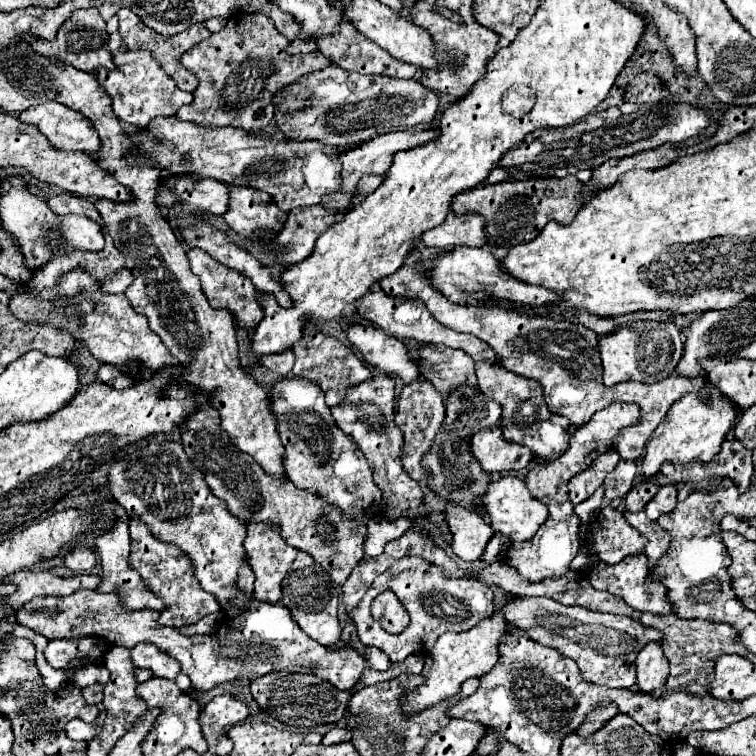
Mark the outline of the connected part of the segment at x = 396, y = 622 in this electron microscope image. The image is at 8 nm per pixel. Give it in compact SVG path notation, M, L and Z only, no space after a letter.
M382 592L372 602L372 616L382 624L386 632L402 632L410 624L408 612L392 592Z

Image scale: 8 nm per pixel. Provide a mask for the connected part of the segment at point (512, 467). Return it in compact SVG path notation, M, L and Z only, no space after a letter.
M502 422L472 436L472 452L490 474L518 472L534 460L534 454L526 446L504 440Z

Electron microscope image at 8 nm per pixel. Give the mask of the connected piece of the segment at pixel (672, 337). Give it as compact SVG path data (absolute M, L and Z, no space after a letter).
M670 320L636 322L632 326L622 328L622 332L616 332L614 336L606 336L606 340L600 338L600 356L604 366L606 388L612 388L614 384L620 384L620 382L630 382L630 380L656 384L658 380L668 378L682 358L682 346L684 346L682 332Z

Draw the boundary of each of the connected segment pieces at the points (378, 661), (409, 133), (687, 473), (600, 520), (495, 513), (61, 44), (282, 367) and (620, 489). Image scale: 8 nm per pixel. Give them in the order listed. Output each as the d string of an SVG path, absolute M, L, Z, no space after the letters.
M366 646L364 648L364 656L366 656L366 662L370 664L370 668L374 668L374 670L388 670L392 666L390 658L382 650L378 650L378 648Z
M406 130L406 132L388 132L388 134L382 134L382 136L378 136L378 138L374 138L374 140L370 140L370 142L366 142L366 144L362 144L362 146L358 146L358 148L354 148L354 150L348 150L348 152L342 152L340 154L340 162L342 162L342 190L336 194L336 200L324 200L324 204L322 206L326 206L326 208L338 208L338 210L342 210L342 208L348 208L350 206L350 200L352 200L352 194L354 194L354 190L356 190L356 184L358 184L358 180L364 176L364 174L386 174L388 172L388 168L392 166L392 160L394 160L394 154L396 152L400 152L400 150L408 150L408 148L414 148L414 146L420 146L420 144L424 144L424 142L428 142L428 140L434 140L438 134L436 134L436 130Z
M726 440L722 450L718 452L718 462L708 464L684 464L674 466L666 464L662 474L668 476L670 482L700 482L700 480L714 480L714 478L730 478L740 494L748 490L750 478L754 474L752 452L746 450L738 440Z
M606 506L598 512L596 520L590 524L594 538L594 552L606 564L618 564L630 554L644 552L646 540L636 528L626 524L622 512Z
M502 476L498 480L494 480L486 492L486 496L482 498L482 504L486 506L486 520L488 524L498 530L500 534L504 534L510 540L516 542L524 542L534 538L534 534L538 532L538 528L546 522L548 518L548 508L546 504L538 502L536 498L532 498L532 494L528 492L526 484L516 478L516 476Z
M88 8L88 10L74 10L72 16L62 24L58 30L54 42L48 40L38 40L36 36L24 36L26 42L32 44L32 48L38 54L52 56L52 60L58 60L62 64L72 64L78 70L84 72L96 72L98 68L114 68L112 56L108 46L108 32L106 32L106 22L102 20L98 8Z
M286 350L286 352L278 352L278 354L270 354L270 356L260 356L258 362L266 368L270 368L272 372L280 374L280 376L288 376L292 372L294 366L294 352Z
M620 460L618 466L606 476L604 486L606 486L606 498L622 498L632 490L632 482L636 476L638 464L632 460Z

